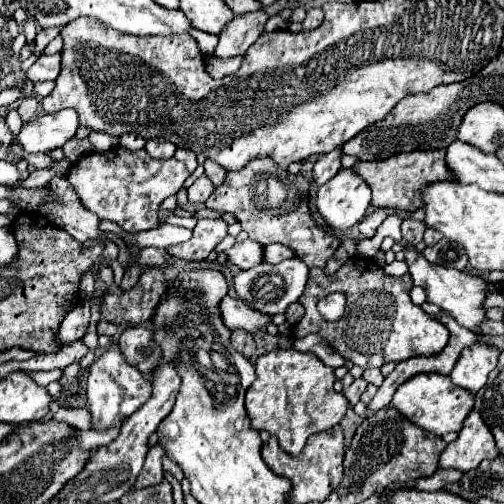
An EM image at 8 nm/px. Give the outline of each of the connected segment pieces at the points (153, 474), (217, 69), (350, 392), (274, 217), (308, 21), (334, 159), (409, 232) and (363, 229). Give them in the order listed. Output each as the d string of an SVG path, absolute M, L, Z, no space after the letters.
M160 445L150 447L146 461L144 461L144 469L136 479L136 489L142 487L150 487L150 485L158 485L160 481L164 481L164 469L162 469L162 455L164 449Z
M214 55L208 56L205 60L206 70L214 79L222 79L225 76L235 73L242 64L244 56L230 59L218 59Z
M354 379L354 381L352 381L352 385L344 387L344 397L350 401L350 405L354 405L354 403L358 403L358 401L360 401L360 395L364 393L366 385L368 385L368 383L366 383L364 379Z
M270 157L254 159L240 171L226 173L222 185L206 201L206 207L232 213L248 237L262 247L270 245L270 241L278 241L290 247L298 259L302 259L308 267L326 267L326 261L334 255L342 239L330 231L324 231L310 215L308 209L308 193L312 179L304 175L290 175Z
M310 9L308 15L306 15L306 19L302 21L302 27L304 27L304 31L312 31L312 29L320 27L322 21L324 21L324 13L322 13L322 9Z
M334 149L334 151L322 155L316 161L316 165L314 165L314 181L316 181L316 185L324 185L324 181L332 179L338 173L338 169L342 167L340 159L342 159L342 151Z
M412 217L404 219L404 221L402 221L402 243L418 245L418 243L422 241L424 229L426 229L426 225L424 225L422 221L416 221L416 219L412 219Z
M376 209L376 211L368 213L368 215L358 223L358 229L360 229L360 233L362 233L364 237L374 237L378 225L380 225L384 219L386 219L386 211L384 211L384 209Z

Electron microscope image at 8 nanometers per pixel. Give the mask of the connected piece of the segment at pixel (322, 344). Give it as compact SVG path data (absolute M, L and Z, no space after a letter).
M310 333L306 337L296 339L294 341L294 349L298 349L298 351L312 351L324 365L330 365L334 369L342 367L346 363L344 357L338 351L334 351L318 333Z

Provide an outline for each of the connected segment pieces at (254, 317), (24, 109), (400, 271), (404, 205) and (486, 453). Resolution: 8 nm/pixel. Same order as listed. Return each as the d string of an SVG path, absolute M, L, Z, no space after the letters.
M222 297L220 301L220 315L224 325L234 331L234 329L246 329L250 333L258 331L260 327L270 323L270 317L262 315L262 313L254 313L254 309L250 309L242 299L234 299L234 297Z
M24 97L24 99L22 99L22 103L20 103L20 107L18 107L18 113L20 113L20 117L22 117L24 123L28 123L28 121L34 117L36 105L38 105L38 101L36 101L34 97Z
M395 260L391 264L384 265L383 270L388 275L400 277L408 272L408 266L405 261Z
M412 151L398 153L384 161L358 161L354 171L370 185L374 207L392 207L404 211L416 211L424 207L422 189L436 181L454 181L454 173L446 167L444 151Z
M472 411L464 421L462 431L458 433L458 439L442 451L440 467L470 471L476 469L484 459L496 459L498 455L500 453L490 429L486 427L480 413Z

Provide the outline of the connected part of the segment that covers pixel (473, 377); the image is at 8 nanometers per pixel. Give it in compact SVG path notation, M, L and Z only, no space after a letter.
M476 341L472 347L462 349L462 353L450 373L450 379L454 381L454 385L464 387L470 393L476 393L478 389L482 389L482 385L486 385L488 373L498 363L498 355L500 355L500 351L496 347Z

